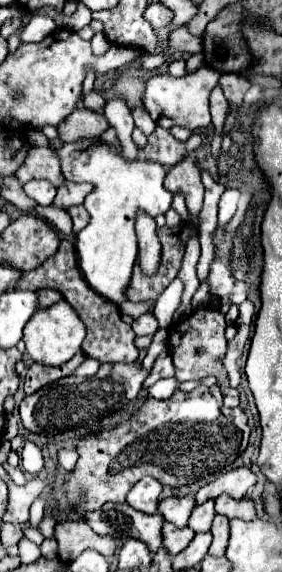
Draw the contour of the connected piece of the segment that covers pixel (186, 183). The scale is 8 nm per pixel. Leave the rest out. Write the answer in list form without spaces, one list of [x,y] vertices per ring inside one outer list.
[[[185,156],[181,162],[177,162],[165,176],[167,190],[181,192],[185,196],[185,203],[189,211],[189,220],[193,229],[199,229],[199,210],[203,204],[203,184],[201,184],[201,170],[197,164],[197,158]]]

